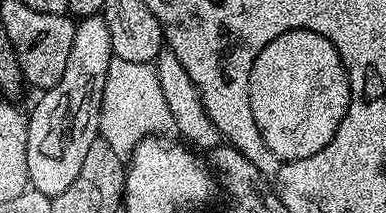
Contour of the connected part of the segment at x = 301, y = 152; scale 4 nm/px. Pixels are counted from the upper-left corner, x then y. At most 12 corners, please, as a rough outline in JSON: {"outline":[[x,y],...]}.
{"outline":[[318,26],[258,46],[242,90],[274,166],[334,146],[350,62]]}

